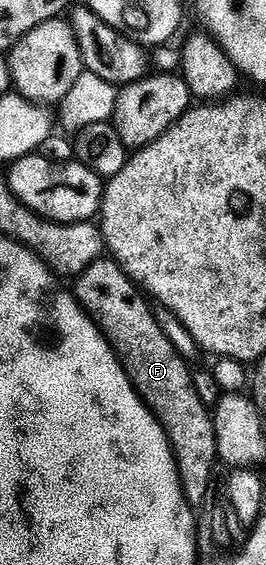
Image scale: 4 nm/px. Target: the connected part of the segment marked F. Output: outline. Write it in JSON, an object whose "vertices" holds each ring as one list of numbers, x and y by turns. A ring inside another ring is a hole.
{"vertices":[[97,258,85,272,75,277,74,295,80,307,95,319,105,340,112,345,116,357,128,371,133,386,164,429,168,443,172,445,172,454,176,457,184,496,189,502,203,501,209,486,214,483,212,471,218,465,213,413,199,396,198,384,192,381,187,362,180,357,179,350,172,345,163,326,148,309,149,301,142,295,141,289,115,259,104,259]]}

